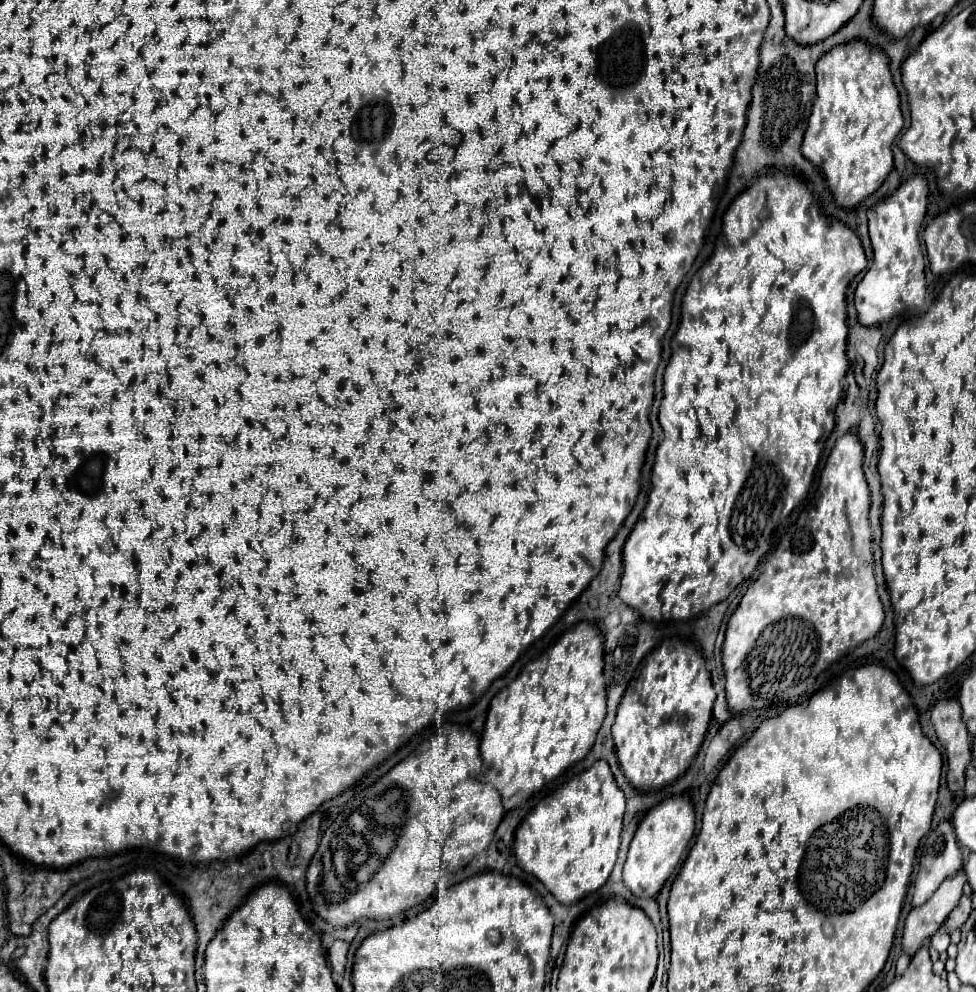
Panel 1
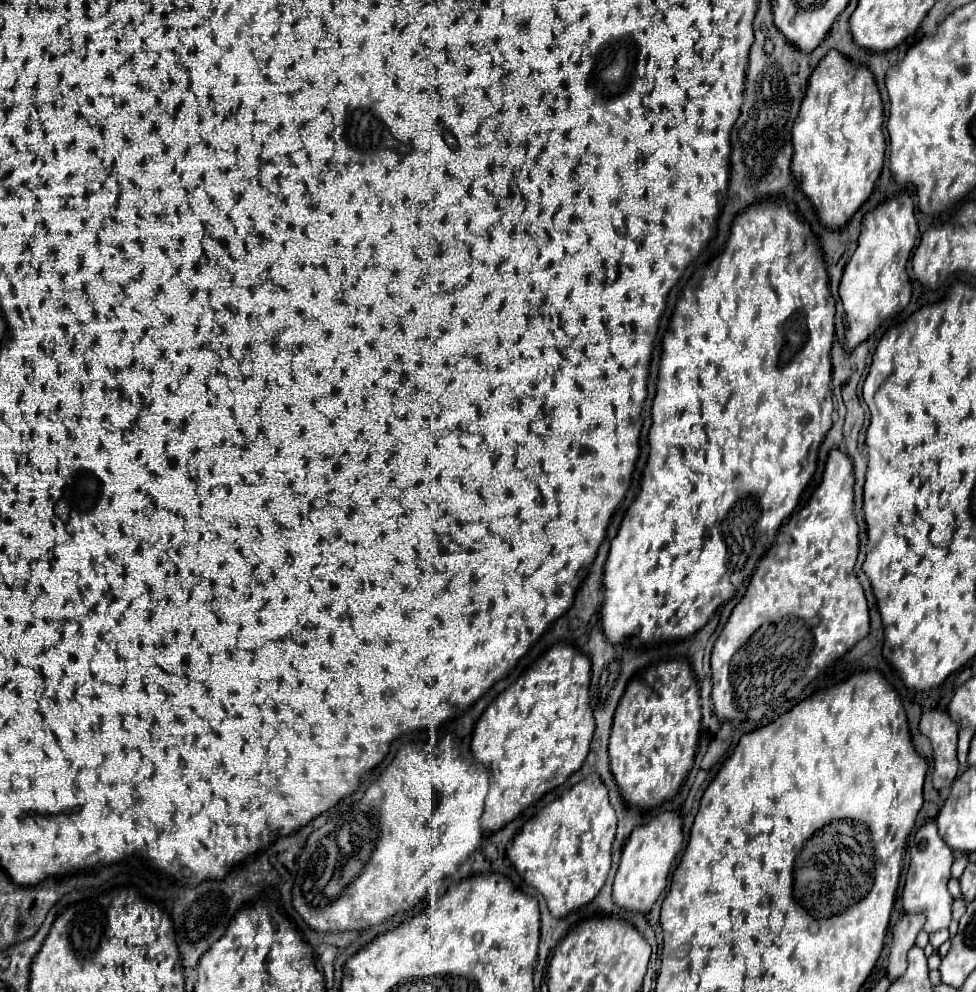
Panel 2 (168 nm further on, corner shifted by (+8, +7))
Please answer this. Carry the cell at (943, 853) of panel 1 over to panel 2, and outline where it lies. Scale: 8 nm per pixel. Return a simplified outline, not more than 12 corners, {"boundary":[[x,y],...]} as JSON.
{"boundary":[[936,822],[910,848],[904,912],[926,914],[928,934],[948,928],[952,850]]}

